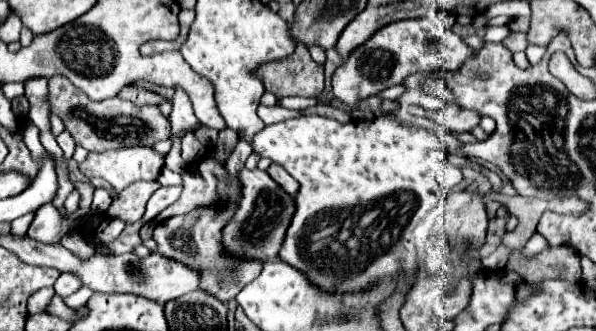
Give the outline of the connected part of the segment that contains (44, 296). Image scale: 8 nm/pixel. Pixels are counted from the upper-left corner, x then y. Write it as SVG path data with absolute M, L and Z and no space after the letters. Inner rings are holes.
M44 287L44 289L40 289L38 293L34 293L34 295L28 299L28 313L34 315L34 313L46 311L46 307L48 307L50 299L54 297L54 293L56 293L56 291L54 291L52 287Z

